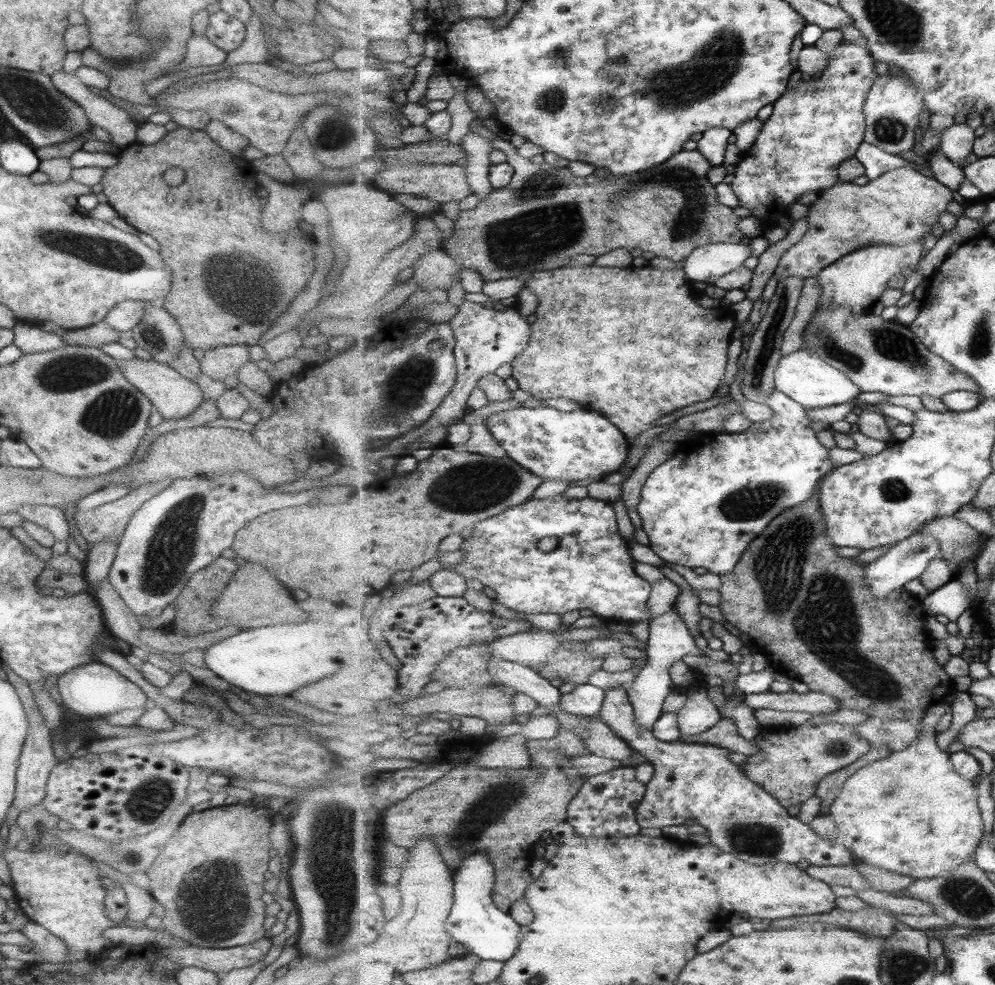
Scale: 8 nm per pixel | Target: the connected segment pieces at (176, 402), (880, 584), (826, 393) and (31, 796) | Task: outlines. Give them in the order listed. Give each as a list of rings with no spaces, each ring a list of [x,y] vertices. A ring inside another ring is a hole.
[[[137,357],[118,359],[117,363],[121,366],[121,371],[128,382],[133,384],[142,394],[145,394],[154,408],[166,420],[184,418],[184,416],[192,414],[196,407],[205,400],[203,392],[196,382],[184,378],[168,364],[156,362],[154,359],[143,360]]]
[[[913,535],[912,537],[898,543],[892,550],[878,560],[869,564],[866,576],[868,576],[868,586],[874,592],[876,598],[888,598],[894,594],[898,588],[904,588],[912,580],[922,578],[922,574],[928,570],[928,565],[941,556],[942,548],[940,542],[930,535]]]
[[[801,348],[780,362],[777,373],[777,390],[781,390],[808,409],[838,406],[860,398],[863,390],[843,370],[832,366],[808,348]]]
[[[36,707],[36,713],[27,717],[29,722],[28,734],[21,750],[19,765],[16,771],[16,786],[14,803],[21,812],[29,806],[40,804],[45,797],[47,780],[53,766],[58,764],[52,749],[53,731],[42,725],[42,715]]]

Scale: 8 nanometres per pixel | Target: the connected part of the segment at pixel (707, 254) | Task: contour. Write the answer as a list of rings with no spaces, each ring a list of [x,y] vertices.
[[[712,243],[696,249],[692,256],[684,262],[684,269],[690,281],[711,282],[715,285],[719,278],[736,272],[753,256],[753,246],[742,243]]]

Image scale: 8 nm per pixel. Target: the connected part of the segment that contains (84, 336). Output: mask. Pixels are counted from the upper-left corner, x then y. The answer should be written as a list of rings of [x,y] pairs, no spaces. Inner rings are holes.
[[[100,321],[98,324],[86,328],[69,329],[62,338],[69,345],[99,348],[112,342],[118,342],[120,336],[122,336],[122,332],[109,327],[106,321]]]

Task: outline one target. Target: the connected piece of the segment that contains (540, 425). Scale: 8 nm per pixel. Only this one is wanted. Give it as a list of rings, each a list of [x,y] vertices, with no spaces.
[[[542,405],[537,408],[517,407],[492,414],[487,425],[504,445],[509,456],[536,476],[550,480],[598,480],[620,472],[628,462],[631,447],[627,434],[600,411],[579,408],[562,412]]]

